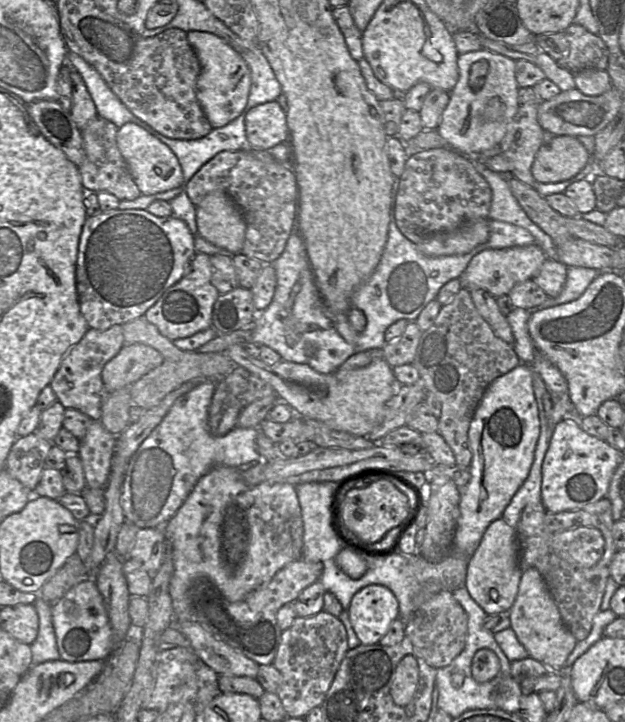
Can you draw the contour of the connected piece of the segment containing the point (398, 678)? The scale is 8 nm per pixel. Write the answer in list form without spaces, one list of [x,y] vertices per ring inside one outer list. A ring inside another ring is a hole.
[[[405,656],[396,667],[390,688],[390,694],[395,704],[407,705],[416,691],[417,684],[417,662],[413,656]]]

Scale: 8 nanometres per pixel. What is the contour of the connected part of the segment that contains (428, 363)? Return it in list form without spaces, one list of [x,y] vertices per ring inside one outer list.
[[[465,287],[441,307],[431,327],[422,333],[412,364],[428,393],[433,393],[441,402],[437,432],[451,448],[456,465],[470,467],[469,429],[488,386],[521,363],[513,346],[498,337],[481,316],[471,291]]]

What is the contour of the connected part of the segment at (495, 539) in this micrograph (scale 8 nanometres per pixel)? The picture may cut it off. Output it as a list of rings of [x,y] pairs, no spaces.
[[[501,517],[492,521],[468,560],[464,587],[486,614],[509,612],[517,595],[522,570],[518,563],[516,528]]]

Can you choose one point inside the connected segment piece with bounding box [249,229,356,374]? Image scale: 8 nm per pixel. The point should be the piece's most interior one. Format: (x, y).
(297, 317)

